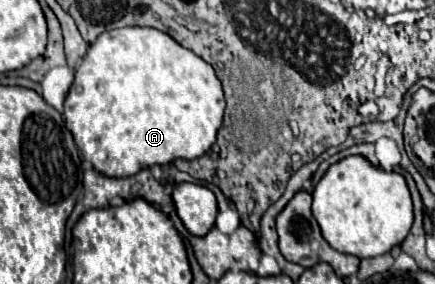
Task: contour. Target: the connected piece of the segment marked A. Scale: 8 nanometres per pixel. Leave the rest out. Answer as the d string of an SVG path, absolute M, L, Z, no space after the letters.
M122 27L100 33L76 69L74 83L64 101L64 121L82 157L106 177L130 177L152 165L202 157L216 141L222 115L224 95L212 65L164 31L152 27Z

